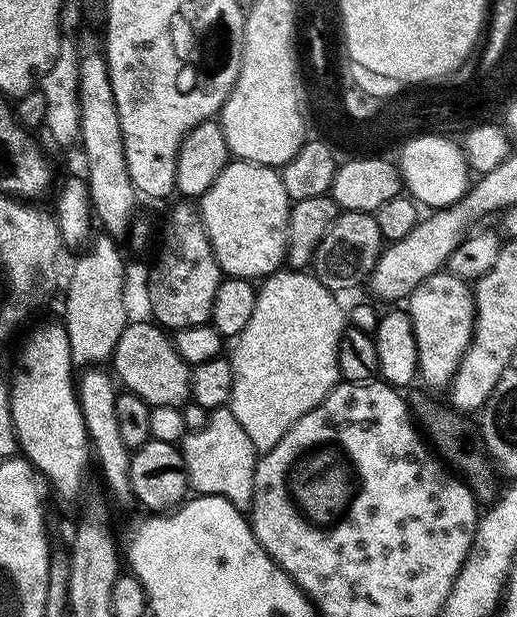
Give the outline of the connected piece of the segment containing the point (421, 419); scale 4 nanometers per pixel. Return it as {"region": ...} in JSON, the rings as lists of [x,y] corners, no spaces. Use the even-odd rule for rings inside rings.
{"region":[[[414,389],[413,395],[408,395],[407,401],[409,409],[420,429],[423,431],[424,437],[427,439],[428,445],[468,485],[473,491],[473,497],[481,504],[492,504],[499,497],[499,489],[497,490],[497,478],[499,479],[498,471],[495,469],[495,463],[489,457],[485,441],[481,435],[480,425],[476,421],[473,422],[468,413],[462,412],[452,405],[444,406],[441,402],[436,402],[433,398],[428,398],[424,394],[424,389]]]}

